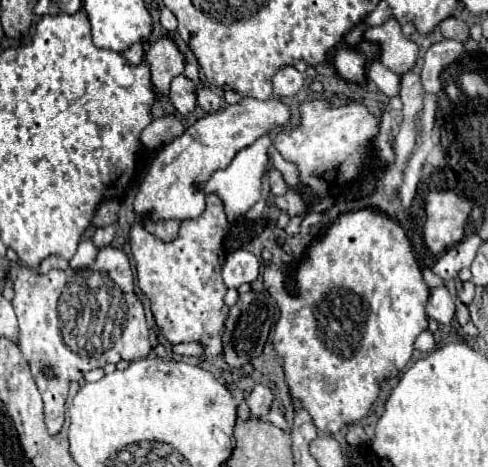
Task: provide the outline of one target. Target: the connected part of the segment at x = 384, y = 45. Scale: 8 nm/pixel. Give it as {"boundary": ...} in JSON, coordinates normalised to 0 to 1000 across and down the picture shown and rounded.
{"boundary":[[[799,41],[779,58],[754,58],[746,84],[775,101],[775,131],[811,161],[828,161],[855,131],[857,96],[824,75],[816,45]]]}

